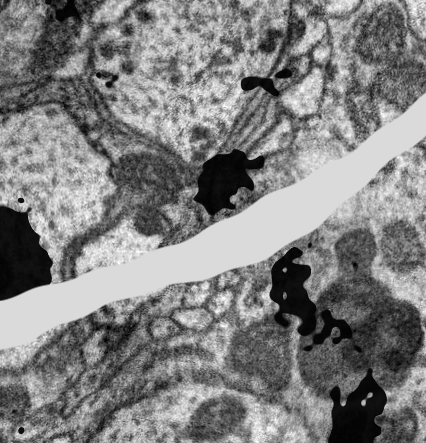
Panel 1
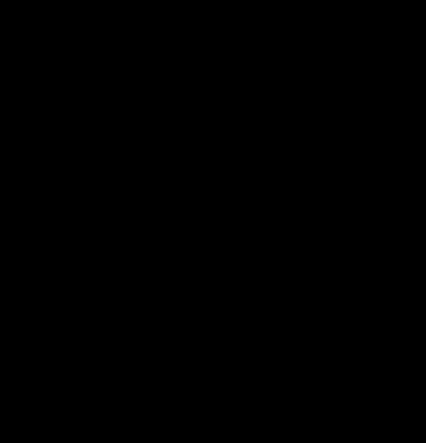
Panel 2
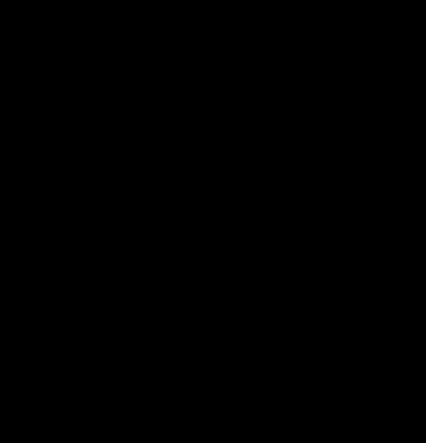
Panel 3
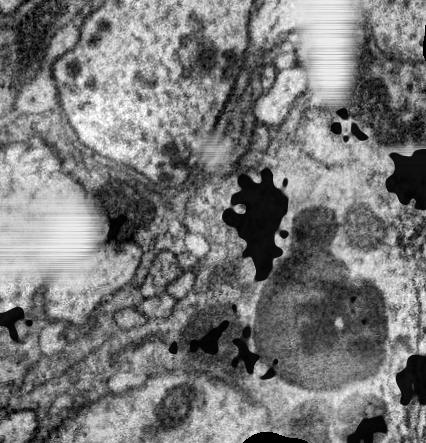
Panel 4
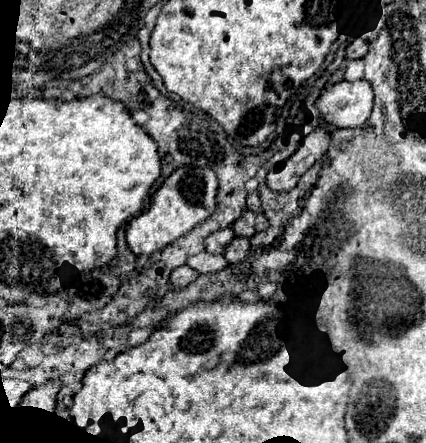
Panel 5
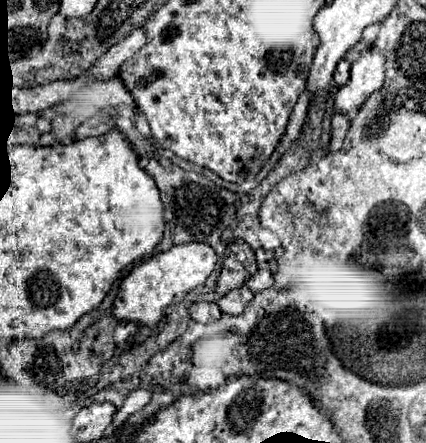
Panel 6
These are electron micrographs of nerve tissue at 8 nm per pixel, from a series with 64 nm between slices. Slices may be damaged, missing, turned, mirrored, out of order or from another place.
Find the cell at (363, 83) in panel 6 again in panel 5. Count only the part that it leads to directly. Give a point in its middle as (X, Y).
(347, 104)

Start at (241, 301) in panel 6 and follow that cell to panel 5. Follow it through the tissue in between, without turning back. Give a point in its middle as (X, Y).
(204, 263)

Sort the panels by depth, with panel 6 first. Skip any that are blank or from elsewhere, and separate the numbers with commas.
6, 4, 1, 5

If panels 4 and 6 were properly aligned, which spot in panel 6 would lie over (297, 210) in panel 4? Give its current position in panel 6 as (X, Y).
(369, 203)

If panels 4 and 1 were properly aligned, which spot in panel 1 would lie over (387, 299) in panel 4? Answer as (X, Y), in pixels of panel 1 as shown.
(424, 317)

